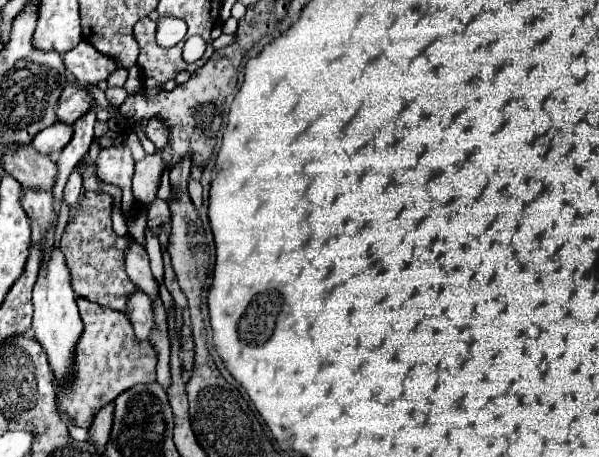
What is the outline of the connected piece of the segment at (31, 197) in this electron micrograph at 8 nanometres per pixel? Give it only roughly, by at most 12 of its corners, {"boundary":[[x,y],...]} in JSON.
{"boundary":[[25,189],[23,211],[33,239],[51,251],[55,211],[51,193]]}

